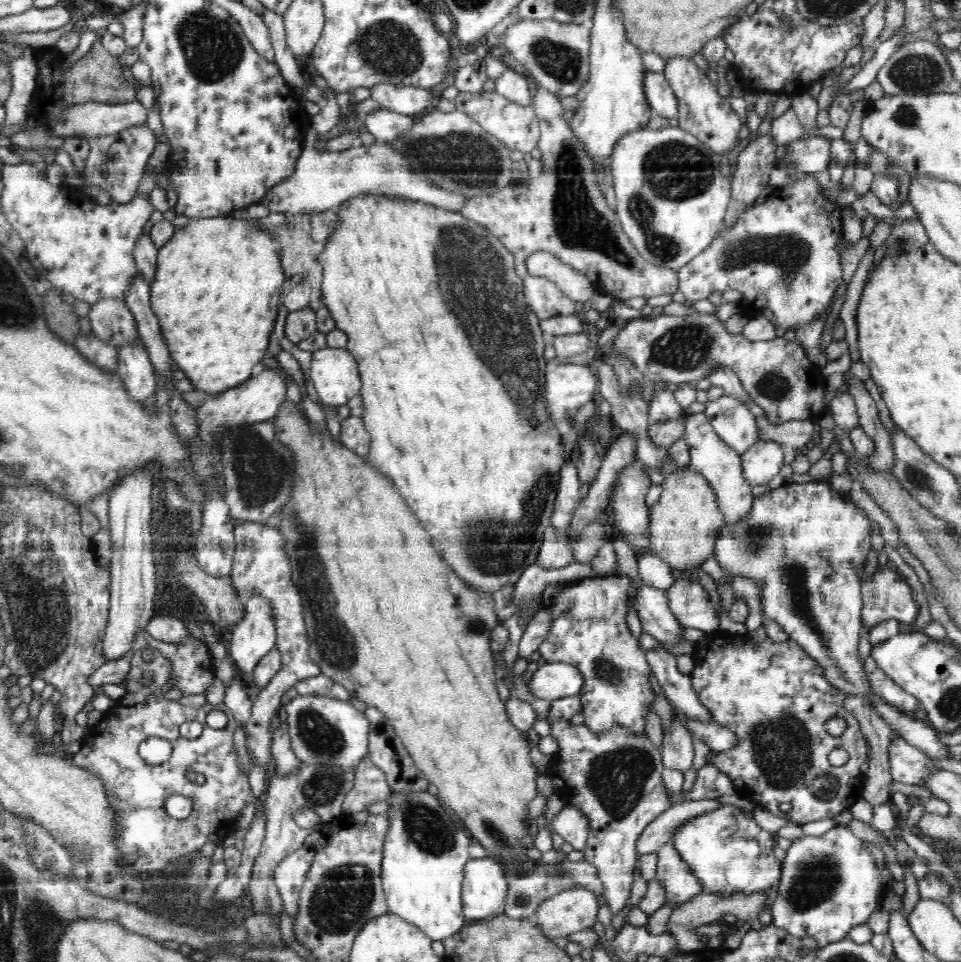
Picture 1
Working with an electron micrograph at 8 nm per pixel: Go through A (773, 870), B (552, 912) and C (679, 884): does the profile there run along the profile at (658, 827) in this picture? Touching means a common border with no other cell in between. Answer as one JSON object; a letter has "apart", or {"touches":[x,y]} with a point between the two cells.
{"A":{"touches":[691,819]},"B":"apart","C":{"touches":[663,845]}}

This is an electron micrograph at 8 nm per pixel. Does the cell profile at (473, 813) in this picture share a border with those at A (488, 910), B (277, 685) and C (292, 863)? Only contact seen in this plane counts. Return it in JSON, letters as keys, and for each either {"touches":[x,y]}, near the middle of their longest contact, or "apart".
{"A":{"touches":[495,859]},"B":{"touches":[301,599]},"C":"apart"}

